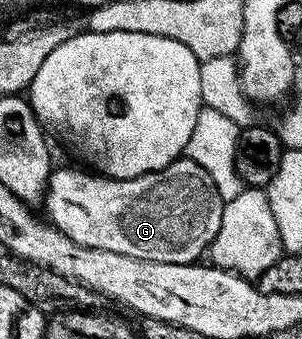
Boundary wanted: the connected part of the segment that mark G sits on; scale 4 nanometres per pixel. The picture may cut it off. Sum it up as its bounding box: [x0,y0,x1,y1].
[42,158,224,264]

